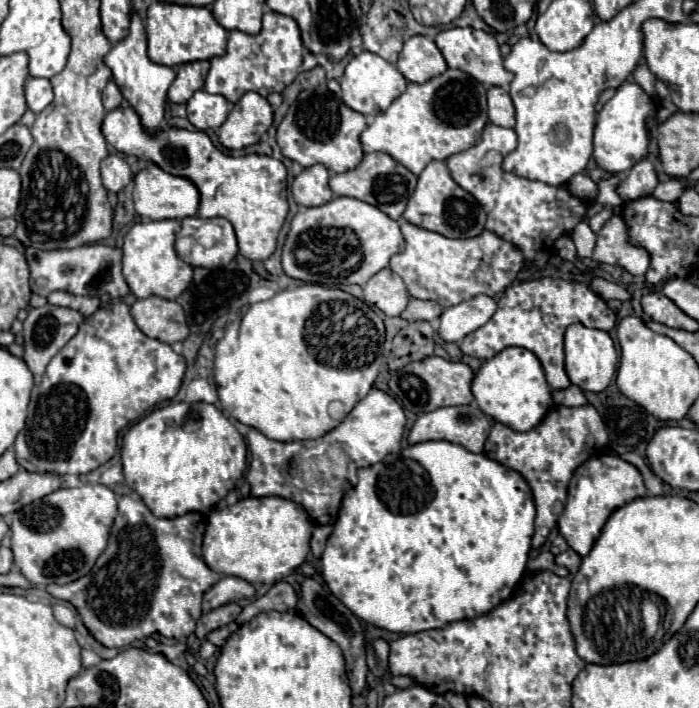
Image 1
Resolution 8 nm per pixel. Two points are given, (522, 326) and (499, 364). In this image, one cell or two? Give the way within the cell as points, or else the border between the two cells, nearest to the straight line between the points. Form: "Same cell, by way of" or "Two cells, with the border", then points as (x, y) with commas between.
Two cells, with the border (483, 361), (490, 360), (495, 354), (509, 346), (526, 348), (533, 352), (539, 359), (539, 362), (541, 362), (547, 382), (552, 389)

